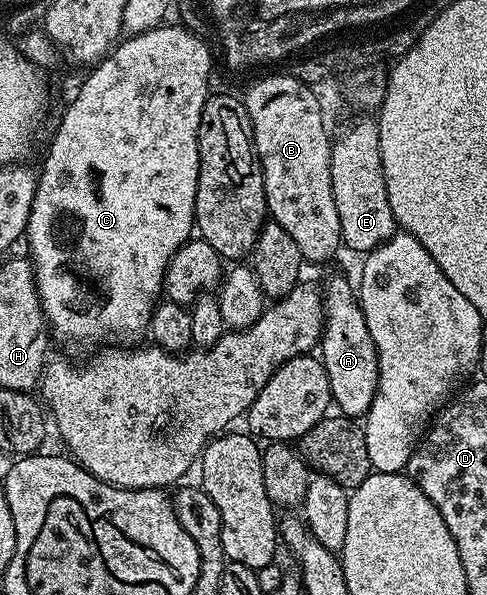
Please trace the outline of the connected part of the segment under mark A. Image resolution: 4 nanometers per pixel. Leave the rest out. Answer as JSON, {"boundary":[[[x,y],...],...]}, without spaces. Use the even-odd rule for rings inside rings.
{"boundary":[[[332,275],[328,284],[323,284],[325,297],[324,334],[318,344],[318,355],[330,377],[330,393],[339,414],[345,417],[363,417],[378,389],[378,349],[370,329],[366,329],[366,317],[360,312],[354,287],[340,275]]]}

